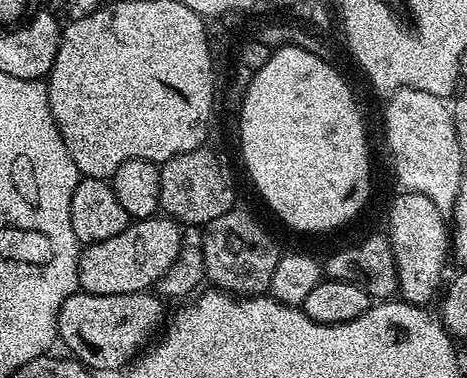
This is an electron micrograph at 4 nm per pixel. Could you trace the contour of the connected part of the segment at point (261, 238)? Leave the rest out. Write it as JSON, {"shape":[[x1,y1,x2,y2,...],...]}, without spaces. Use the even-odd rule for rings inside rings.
{"shape":[[235,209,205,224,204,269,217,290,239,297,261,295,269,288,280,256,278,243,246,211]]}

